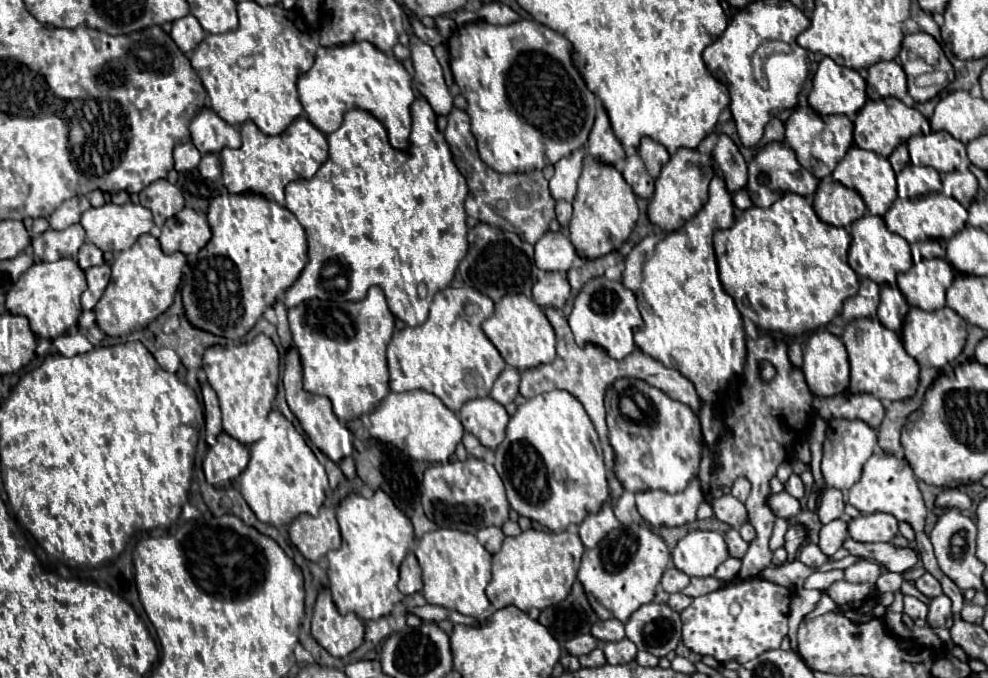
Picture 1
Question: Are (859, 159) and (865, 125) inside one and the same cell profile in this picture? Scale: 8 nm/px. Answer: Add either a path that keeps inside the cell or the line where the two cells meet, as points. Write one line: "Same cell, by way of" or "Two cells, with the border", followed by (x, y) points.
Two cells, with the border (854, 144), (858, 146), (858, 148), (862, 148), (862, 150), (875, 152), (880, 156), (888, 157)

